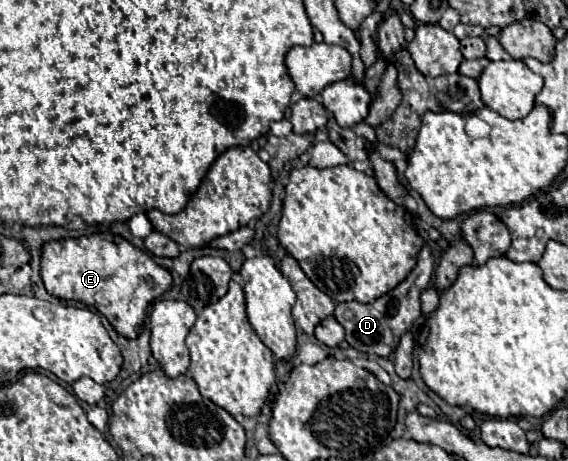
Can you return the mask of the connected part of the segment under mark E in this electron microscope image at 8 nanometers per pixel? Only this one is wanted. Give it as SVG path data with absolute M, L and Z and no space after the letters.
M100 232L44 244L40 274L48 294L100 310L114 330L126 338L140 334L148 306L172 284L170 272L158 266L146 252L122 236Z

